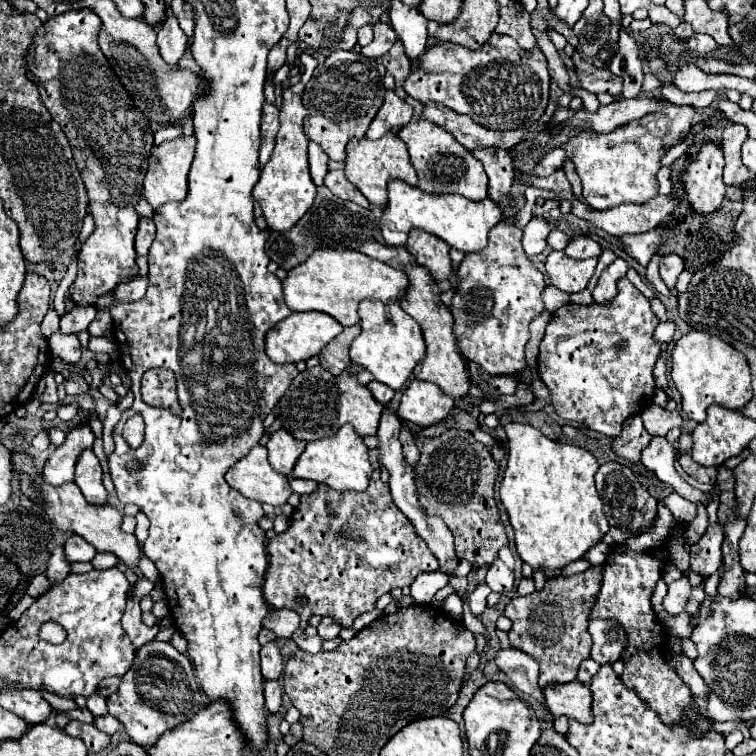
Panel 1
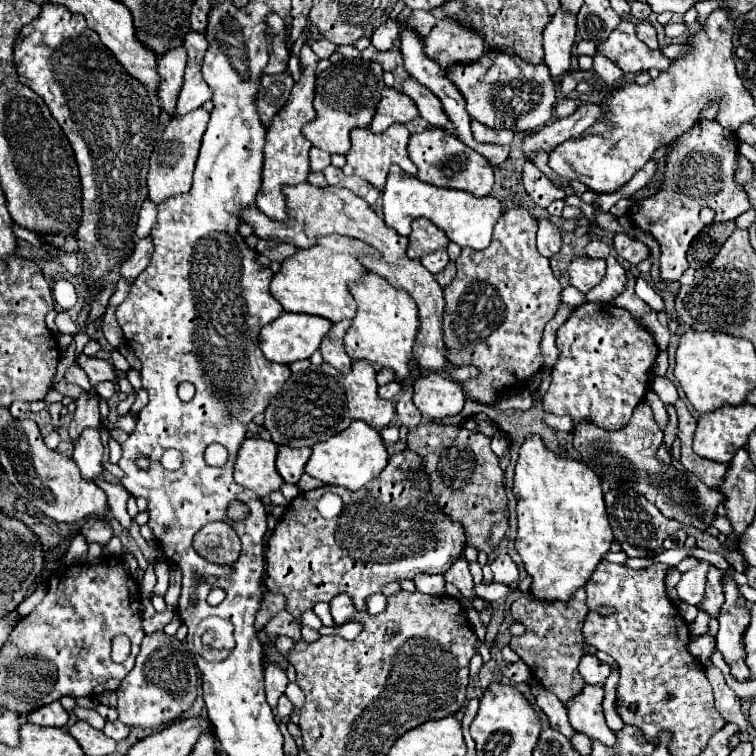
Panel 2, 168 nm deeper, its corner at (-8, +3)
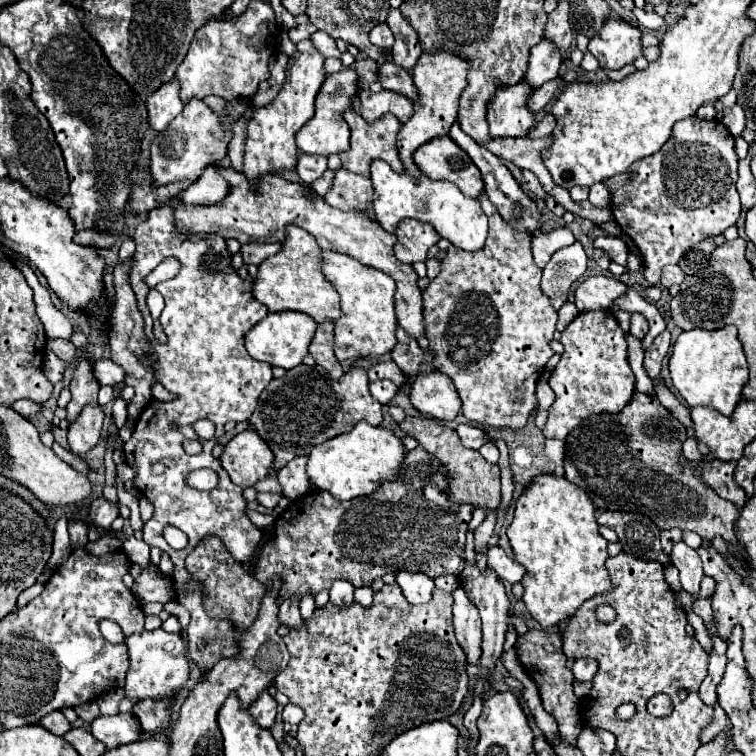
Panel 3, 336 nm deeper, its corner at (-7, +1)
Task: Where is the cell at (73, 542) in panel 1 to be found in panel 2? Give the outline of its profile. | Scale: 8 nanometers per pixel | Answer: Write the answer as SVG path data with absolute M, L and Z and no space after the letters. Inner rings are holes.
M89 518L85 522L85 526L81 528L81 534L87 538L89 544L99 542L101 546L105 546L113 536L113 528L111 528L109 522L105 522L101 518Z

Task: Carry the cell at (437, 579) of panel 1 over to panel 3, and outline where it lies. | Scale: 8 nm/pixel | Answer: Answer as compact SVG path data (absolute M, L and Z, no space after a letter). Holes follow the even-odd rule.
M398 572L396 582L402 586L402 592L410 604L430 602L434 592L434 580L424 572Z

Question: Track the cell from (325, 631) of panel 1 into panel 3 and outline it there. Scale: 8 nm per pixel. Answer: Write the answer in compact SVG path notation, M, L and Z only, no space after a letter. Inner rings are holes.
M336 580L330 588L330 602L334 606L350 606L354 602L354 586L346 580Z

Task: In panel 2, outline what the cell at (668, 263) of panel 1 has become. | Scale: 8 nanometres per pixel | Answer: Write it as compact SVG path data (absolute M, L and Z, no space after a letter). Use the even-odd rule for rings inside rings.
M699 120L667 148L665 178L659 190L649 198L637 200L629 208L627 216L633 226L651 234L661 246L661 280L677 280L689 268L689 244L703 228L707 228L707 224L699 218L703 208L711 208L715 212L713 224L735 220L739 214L749 210L747 194L735 182L737 158L739 142L735 140L735 132L725 130L715 120Z

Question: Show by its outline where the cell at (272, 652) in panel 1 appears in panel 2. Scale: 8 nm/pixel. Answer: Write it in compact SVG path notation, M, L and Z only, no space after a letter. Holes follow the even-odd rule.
M267 666L265 668L265 696L267 696L267 704L271 708L277 706L279 698L283 696L287 686L287 676L279 666Z

